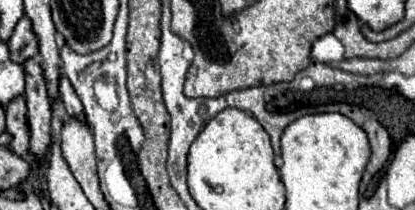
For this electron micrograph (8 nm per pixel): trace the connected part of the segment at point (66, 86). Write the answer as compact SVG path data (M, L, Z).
M61 75L61 83L59 83L59 95L61 101L69 113L69 117L79 117L79 121L85 121L85 113L83 113L83 105L79 101L79 97L75 95L69 79L65 75Z

